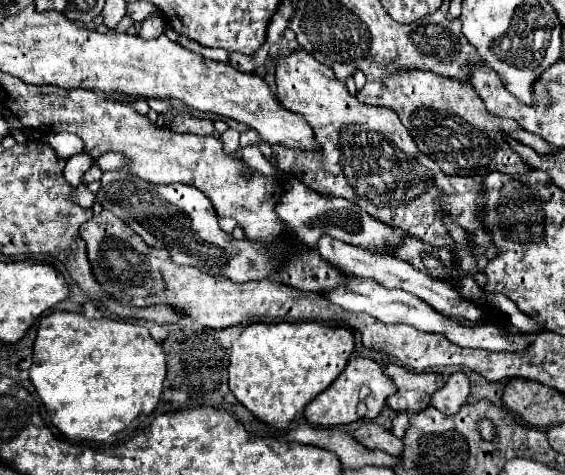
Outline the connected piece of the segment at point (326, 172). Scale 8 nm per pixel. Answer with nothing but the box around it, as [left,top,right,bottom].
[270,49,496,259]

